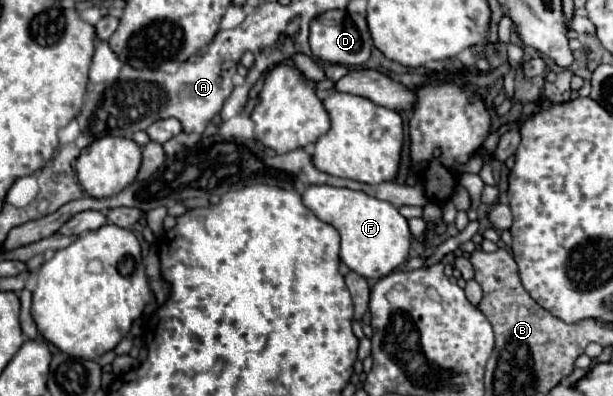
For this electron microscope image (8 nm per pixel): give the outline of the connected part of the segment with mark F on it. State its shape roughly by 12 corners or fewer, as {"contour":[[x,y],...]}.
{"contour":[[309,186],[303,204],[341,236],[339,258],[365,278],[399,268],[407,218],[383,200]]}

